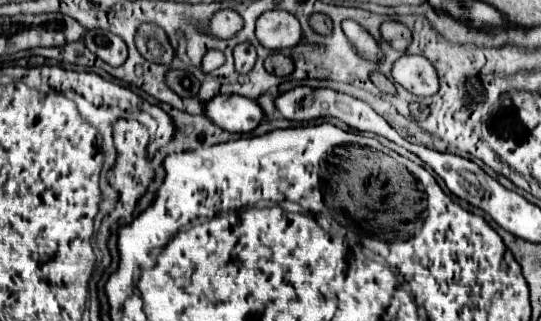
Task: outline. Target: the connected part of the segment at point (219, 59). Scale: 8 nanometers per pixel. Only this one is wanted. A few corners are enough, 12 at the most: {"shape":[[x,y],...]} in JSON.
{"shape":[[208,51],[202,57],[202,71],[214,71],[224,63],[220,51]]}

